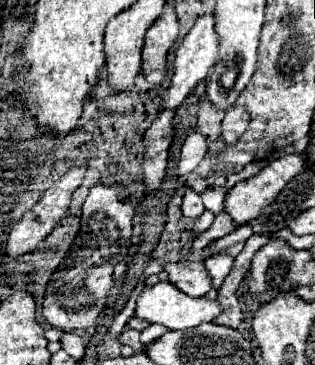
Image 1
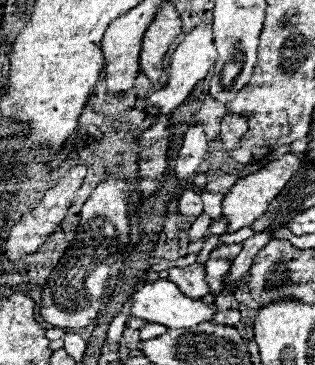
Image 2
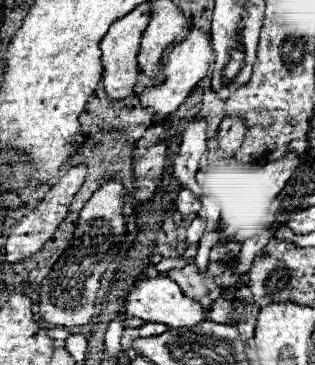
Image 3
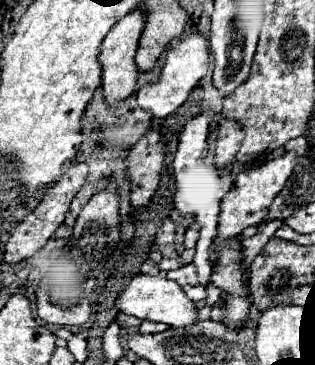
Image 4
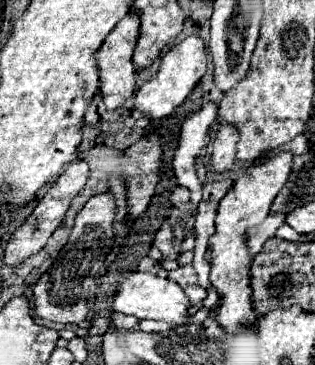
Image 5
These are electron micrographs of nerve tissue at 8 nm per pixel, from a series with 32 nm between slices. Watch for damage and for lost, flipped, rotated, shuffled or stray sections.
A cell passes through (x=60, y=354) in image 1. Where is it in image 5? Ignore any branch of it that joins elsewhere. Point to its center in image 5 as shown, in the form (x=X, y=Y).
(x=62, y=360)

